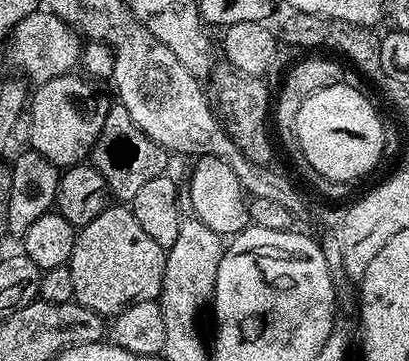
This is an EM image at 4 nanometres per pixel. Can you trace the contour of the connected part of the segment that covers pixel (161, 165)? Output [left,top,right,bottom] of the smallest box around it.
[92,105,167,201]

